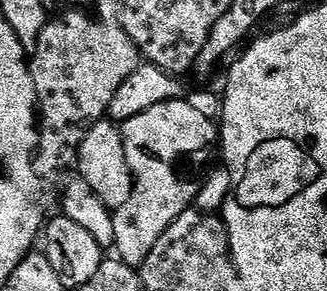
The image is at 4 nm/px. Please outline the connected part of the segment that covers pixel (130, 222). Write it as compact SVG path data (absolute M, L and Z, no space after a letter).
M178 100L159 103L133 116L122 123L121 129L135 187L129 201L114 211L113 250L120 262L138 268L153 252L153 244L165 236L169 224L195 206L211 149L217 146L217 126L212 119L189 108L186 100Z

